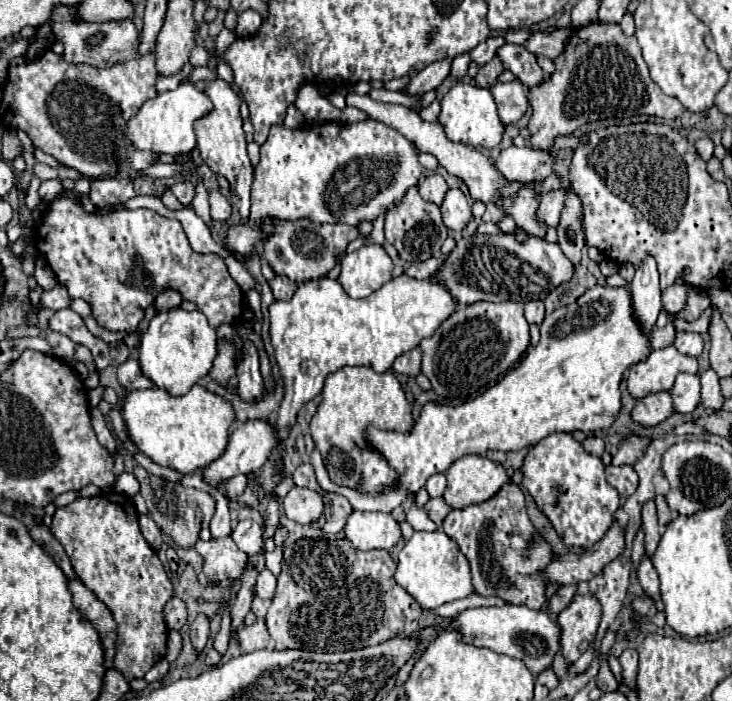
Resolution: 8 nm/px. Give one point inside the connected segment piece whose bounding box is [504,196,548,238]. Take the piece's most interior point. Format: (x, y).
(522, 210)

